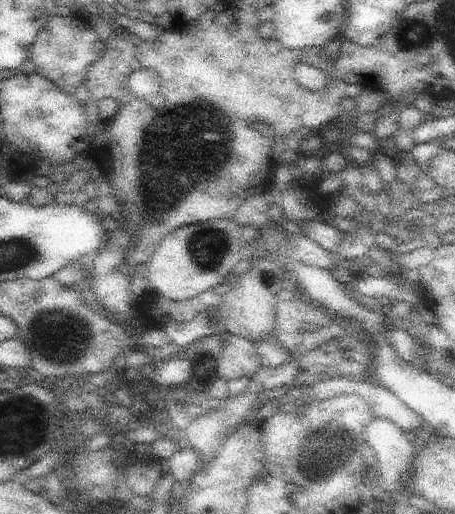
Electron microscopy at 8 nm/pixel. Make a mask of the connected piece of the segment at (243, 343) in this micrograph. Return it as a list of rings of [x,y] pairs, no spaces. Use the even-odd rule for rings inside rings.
[[[230,331],[202,338],[193,352],[212,357],[216,363],[217,376],[225,382],[240,376],[250,380],[260,367],[264,367],[256,345]]]

